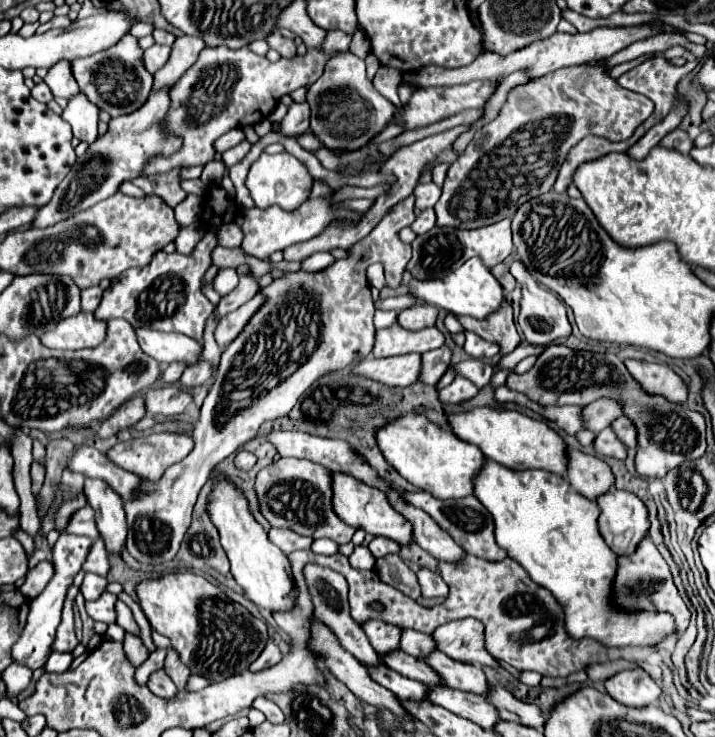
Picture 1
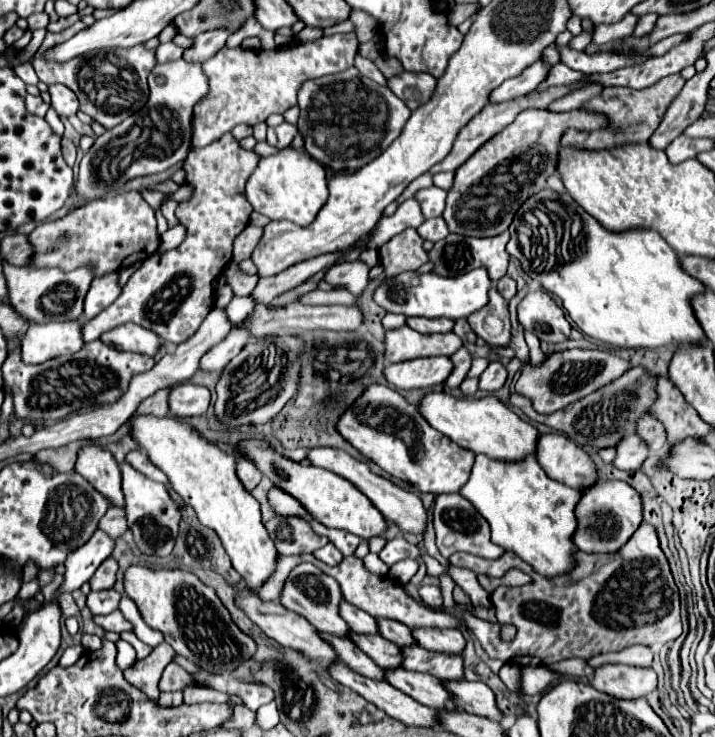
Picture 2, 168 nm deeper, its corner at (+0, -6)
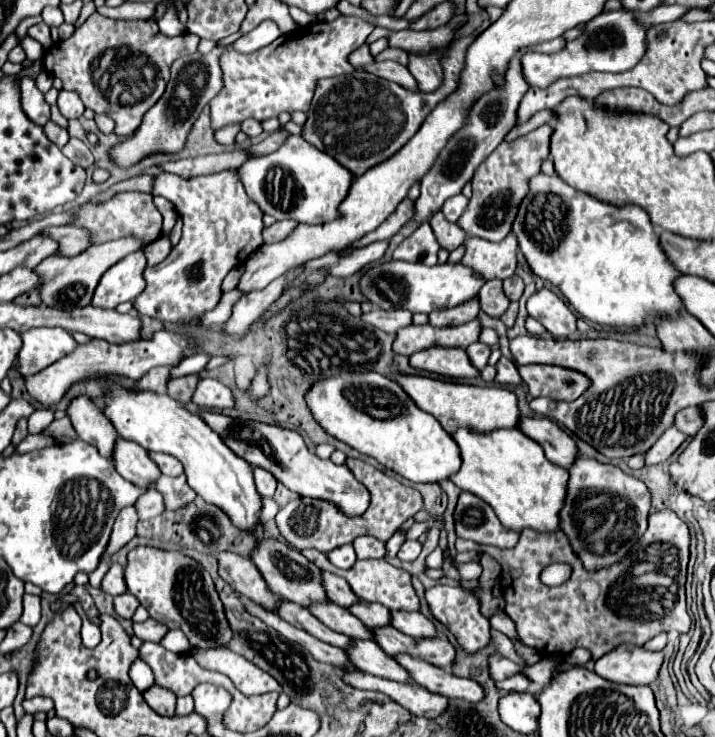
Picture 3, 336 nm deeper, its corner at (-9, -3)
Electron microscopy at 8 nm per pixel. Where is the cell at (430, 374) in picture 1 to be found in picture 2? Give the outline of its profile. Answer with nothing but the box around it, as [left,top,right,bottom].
[445,347,471,389]

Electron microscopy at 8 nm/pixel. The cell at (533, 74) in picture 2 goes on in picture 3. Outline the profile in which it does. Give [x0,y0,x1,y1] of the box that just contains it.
[522,10,646,88]

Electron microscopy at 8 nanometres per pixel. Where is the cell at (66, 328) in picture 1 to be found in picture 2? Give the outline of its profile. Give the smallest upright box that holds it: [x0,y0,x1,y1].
[21,323,83,365]

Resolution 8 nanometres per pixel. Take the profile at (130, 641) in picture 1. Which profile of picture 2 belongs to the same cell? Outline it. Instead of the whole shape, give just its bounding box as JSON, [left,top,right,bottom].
[123,643,175,703]

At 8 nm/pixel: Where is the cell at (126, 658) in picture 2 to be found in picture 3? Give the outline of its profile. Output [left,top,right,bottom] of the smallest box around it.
[130,658,154,692]

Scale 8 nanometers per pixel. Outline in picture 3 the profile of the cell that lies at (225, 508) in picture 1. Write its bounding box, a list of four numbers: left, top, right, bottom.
[104,386,262,542]

